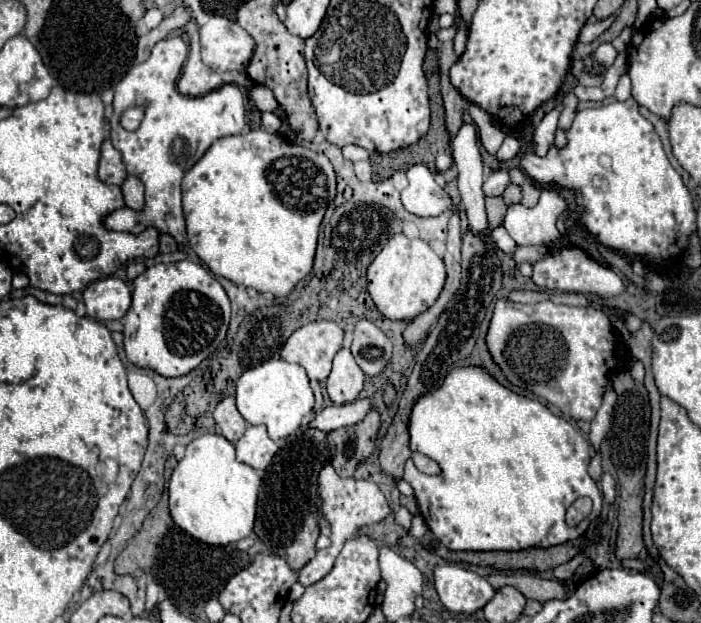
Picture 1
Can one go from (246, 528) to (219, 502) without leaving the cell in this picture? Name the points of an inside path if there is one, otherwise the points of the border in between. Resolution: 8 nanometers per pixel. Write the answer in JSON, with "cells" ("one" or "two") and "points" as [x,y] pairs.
{"cells":"one","points":[[231,515]]}

